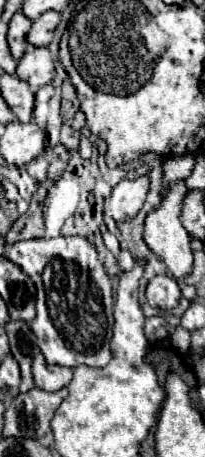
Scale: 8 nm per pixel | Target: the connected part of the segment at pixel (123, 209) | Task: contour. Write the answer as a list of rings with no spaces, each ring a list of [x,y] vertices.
[[[139,176],[135,180],[121,180],[111,196],[107,198],[107,210],[113,220],[131,220],[143,206],[143,200],[149,192],[149,176]]]

